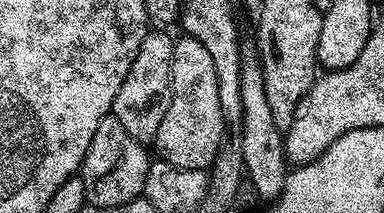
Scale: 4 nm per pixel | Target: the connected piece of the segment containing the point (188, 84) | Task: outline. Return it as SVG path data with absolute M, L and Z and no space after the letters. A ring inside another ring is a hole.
M180 36L173 47L173 75L171 76L171 98L169 111L165 111L165 119L161 119L161 127L157 127L154 148L159 148L158 156L162 160L186 169L210 170L215 162L217 151L225 136L225 126L221 115L221 98L217 95L217 71L213 67L213 58L205 51L200 41Z

